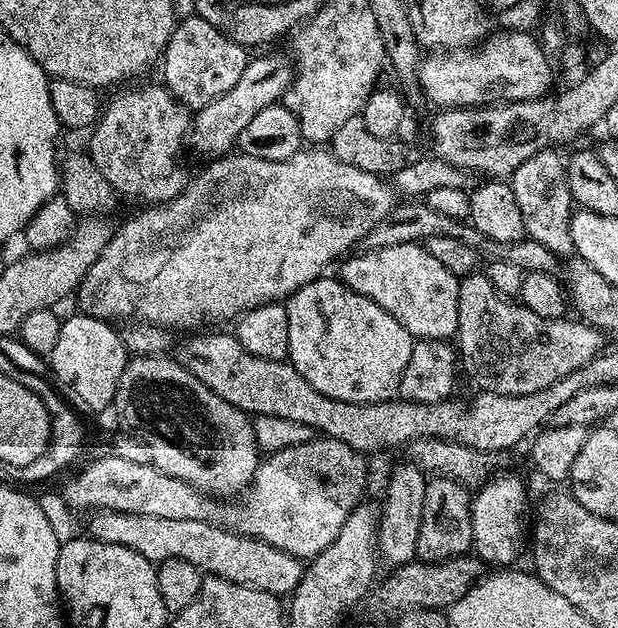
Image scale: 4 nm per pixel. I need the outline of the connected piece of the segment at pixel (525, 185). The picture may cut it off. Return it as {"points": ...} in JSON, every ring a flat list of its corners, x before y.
{"points":[[549,148,530,156,511,174,509,184,521,209,524,234,545,245,555,256,567,259,575,250,570,233,574,201,568,187,566,164,558,153,558,150]]}

